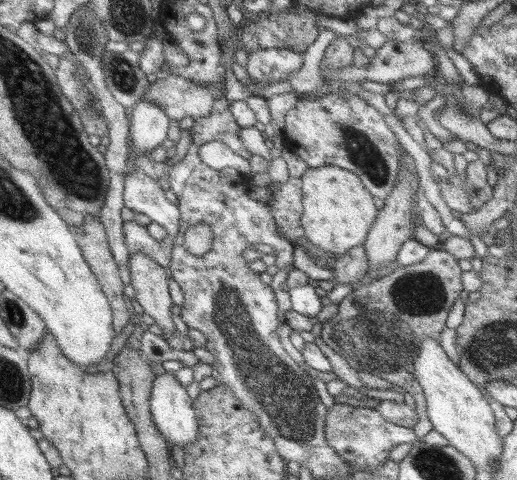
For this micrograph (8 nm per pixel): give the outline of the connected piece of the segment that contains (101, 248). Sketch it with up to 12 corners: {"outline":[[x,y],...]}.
{"outline":[[88,216],[76,243],[114,311],[116,335],[128,325],[125,284],[105,227]]}

